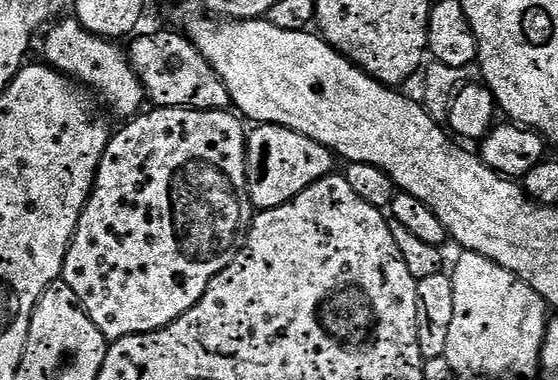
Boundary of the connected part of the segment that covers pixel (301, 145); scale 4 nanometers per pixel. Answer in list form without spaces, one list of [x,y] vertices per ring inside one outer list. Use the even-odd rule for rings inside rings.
[[[261,124],[252,129],[247,138],[247,189],[252,209],[281,206],[313,186],[313,182],[336,171],[335,153],[313,138],[276,124]]]

